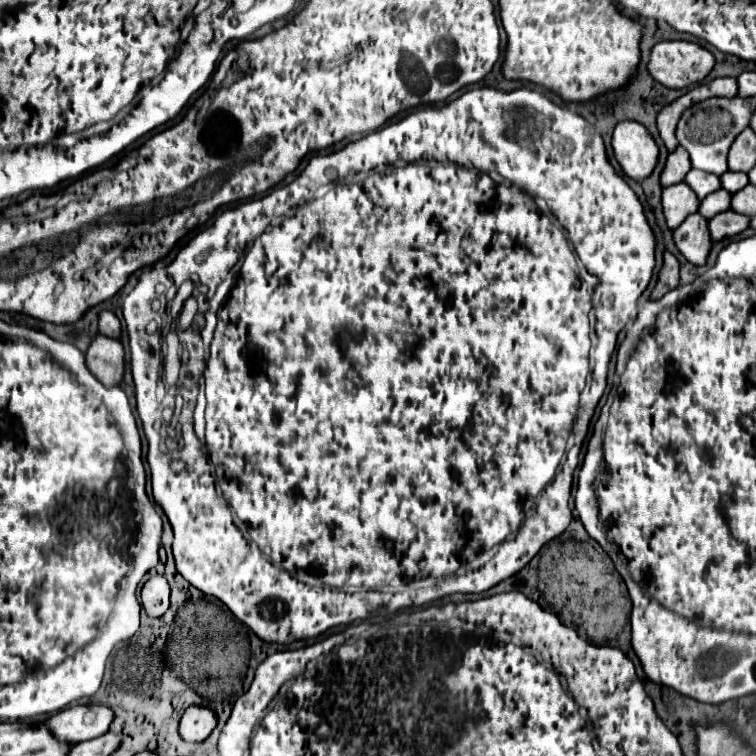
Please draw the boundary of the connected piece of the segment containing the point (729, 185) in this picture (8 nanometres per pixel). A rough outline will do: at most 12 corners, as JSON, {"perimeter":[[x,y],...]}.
{"perimeter":[[725,172],[721,184],[735,194],[749,184],[745,172]]}

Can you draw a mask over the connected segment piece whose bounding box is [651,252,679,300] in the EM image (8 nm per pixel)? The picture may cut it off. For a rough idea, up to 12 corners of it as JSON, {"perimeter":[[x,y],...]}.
{"perimeter":[[665,252],[665,264],[651,298],[659,300],[679,286],[679,262]]}

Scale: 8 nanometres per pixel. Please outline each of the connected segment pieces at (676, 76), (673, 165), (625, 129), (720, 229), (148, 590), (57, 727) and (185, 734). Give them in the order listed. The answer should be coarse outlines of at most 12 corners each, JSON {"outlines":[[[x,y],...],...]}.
{"outlines":[[[659,42],[649,74],[667,88],[701,82],[715,56],[693,42]],[[683,146],[671,152],[661,174],[661,186],[683,182],[691,160]],[[633,120],[613,132],[615,158],[633,180],[657,166],[659,148]],[[727,210],[709,220],[713,240],[749,228],[749,216]],[[153,576],[141,588],[141,604],[149,616],[169,608],[165,576]],[[73,706],[47,728],[73,744],[103,736],[113,720],[105,706]],[[189,706],[179,734],[203,742],[217,726],[217,714],[205,706]]]}

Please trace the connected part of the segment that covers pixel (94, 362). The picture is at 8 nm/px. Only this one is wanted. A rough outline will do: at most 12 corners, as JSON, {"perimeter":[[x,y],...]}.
{"perimeter":[[99,334],[87,366],[101,384],[119,386],[125,372],[121,342]]}

